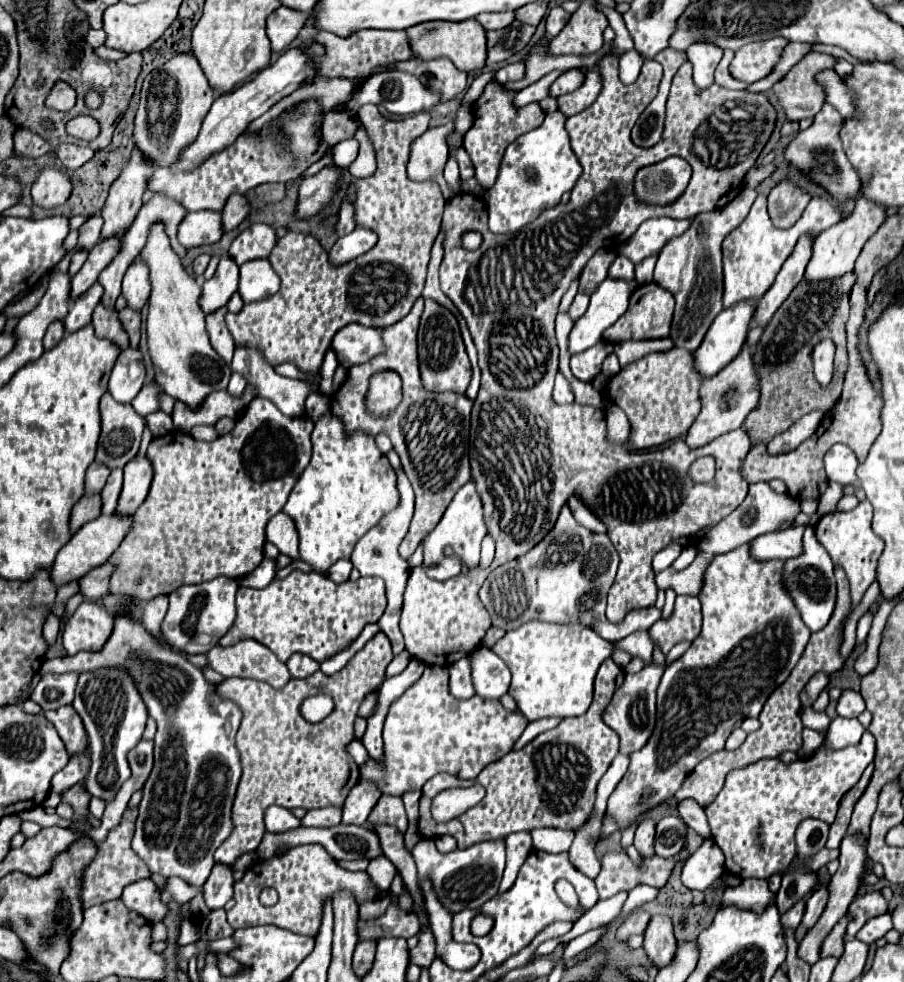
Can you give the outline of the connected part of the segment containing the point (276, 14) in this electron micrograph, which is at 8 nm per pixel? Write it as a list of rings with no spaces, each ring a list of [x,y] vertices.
[[[284,6],[274,10],[268,16],[268,24],[266,24],[268,38],[272,42],[272,52],[284,50],[298,36],[298,32],[304,26],[306,18],[308,18],[306,14],[290,10],[290,8],[284,8]]]

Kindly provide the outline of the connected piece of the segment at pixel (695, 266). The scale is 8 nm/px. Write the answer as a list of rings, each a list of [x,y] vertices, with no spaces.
[[[740,192],[724,208],[716,208],[712,212],[702,212],[690,230],[686,230],[682,236],[670,240],[662,248],[656,268],[654,268],[654,282],[662,284],[662,288],[670,290],[676,300],[670,338],[616,342],[614,354],[618,356],[620,366],[630,364],[650,352],[670,350],[672,342],[674,342],[674,346],[684,348],[688,352],[694,352],[700,346],[712,320],[722,310],[722,252],[720,252],[720,244],[748,216],[752,202],[754,202],[754,198],[742,198],[742,192]]]

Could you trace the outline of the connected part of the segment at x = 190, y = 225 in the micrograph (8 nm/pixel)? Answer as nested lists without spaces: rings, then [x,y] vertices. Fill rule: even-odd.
[[[212,210],[188,212],[178,226],[178,242],[184,248],[214,244],[222,236],[220,222],[222,222],[220,212],[212,212]]]

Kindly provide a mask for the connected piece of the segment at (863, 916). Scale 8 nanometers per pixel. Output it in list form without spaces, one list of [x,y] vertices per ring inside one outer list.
[[[872,890],[872,892],[866,892],[858,898],[854,898],[854,902],[850,904],[848,908],[848,932],[846,932],[846,940],[854,940],[856,932],[862,928],[862,924],[872,918],[872,916],[878,916],[878,914],[884,914],[888,912],[888,902],[886,898]]]

